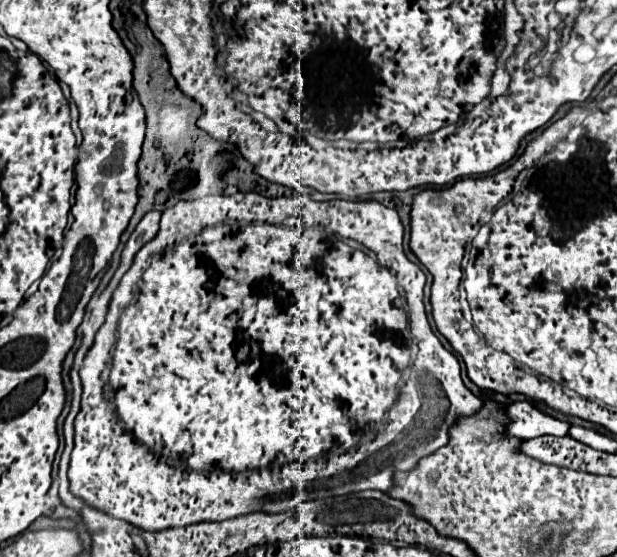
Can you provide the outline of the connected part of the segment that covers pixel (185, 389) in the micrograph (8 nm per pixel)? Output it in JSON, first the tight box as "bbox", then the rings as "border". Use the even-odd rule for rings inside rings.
{"bbox":[68,192,484,532],"border":[[[236,192],[232,196],[204,196],[166,208],[162,212],[158,234],[135,255],[131,268],[112,294],[104,324],[96,332],[94,344],[80,368],[84,392],[82,406],[74,422],[74,450],[68,468],[70,492],[84,504],[114,518],[126,520],[140,530],[160,532],[198,522],[228,520],[252,512],[286,512],[306,500],[330,498],[370,488],[384,492],[394,488],[394,474],[398,470],[408,472],[422,458],[446,446],[450,440],[448,430],[458,422],[458,418],[464,418],[464,414],[474,416],[484,408],[484,400],[474,396],[464,386],[456,356],[442,346],[428,324],[422,302],[426,276],[406,258],[402,250],[402,236],[404,228],[396,210],[382,206],[376,200],[317,202],[302,194],[267,198],[256,192]],[[412,338],[416,338],[418,346],[418,368],[414,368],[412,362]],[[108,354],[112,354],[110,396],[104,394],[104,382],[100,380]],[[406,436],[412,436],[410,456],[400,456],[402,452],[398,452],[398,444],[402,448],[402,438]]]}

